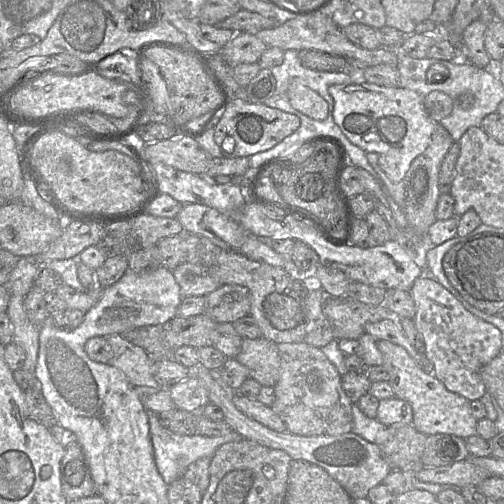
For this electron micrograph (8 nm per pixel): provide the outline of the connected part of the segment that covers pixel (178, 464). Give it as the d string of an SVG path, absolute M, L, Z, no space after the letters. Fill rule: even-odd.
M147 411L150 425L150 436L154 450L154 458L157 469L167 485L183 476L188 466L200 458L211 459L216 450L225 443L233 442L242 437L233 429L227 435L208 437L203 435L179 435L165 428L158 414Z

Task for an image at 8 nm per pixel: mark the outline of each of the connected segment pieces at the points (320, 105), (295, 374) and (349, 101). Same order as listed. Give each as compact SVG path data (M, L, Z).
M294 79L288 88L288 99L291 106L313 120L327 118L328 104L315 91L303 84L301 79Z
M302 343L277 344L281 368L275 384L275 401L271 408L285 424L287 431L300 436L336 436L352 431L352 402L342 388L342 376L322 349Z
M366 81L358 84L332 85L328 88L328 92L334 100L334 122L343 134L365 153L376 153L386 175L394 182L401 181L414 159L430 145L435 129L436 122L430 118L425 108L424 98L409 89L378 86Z

